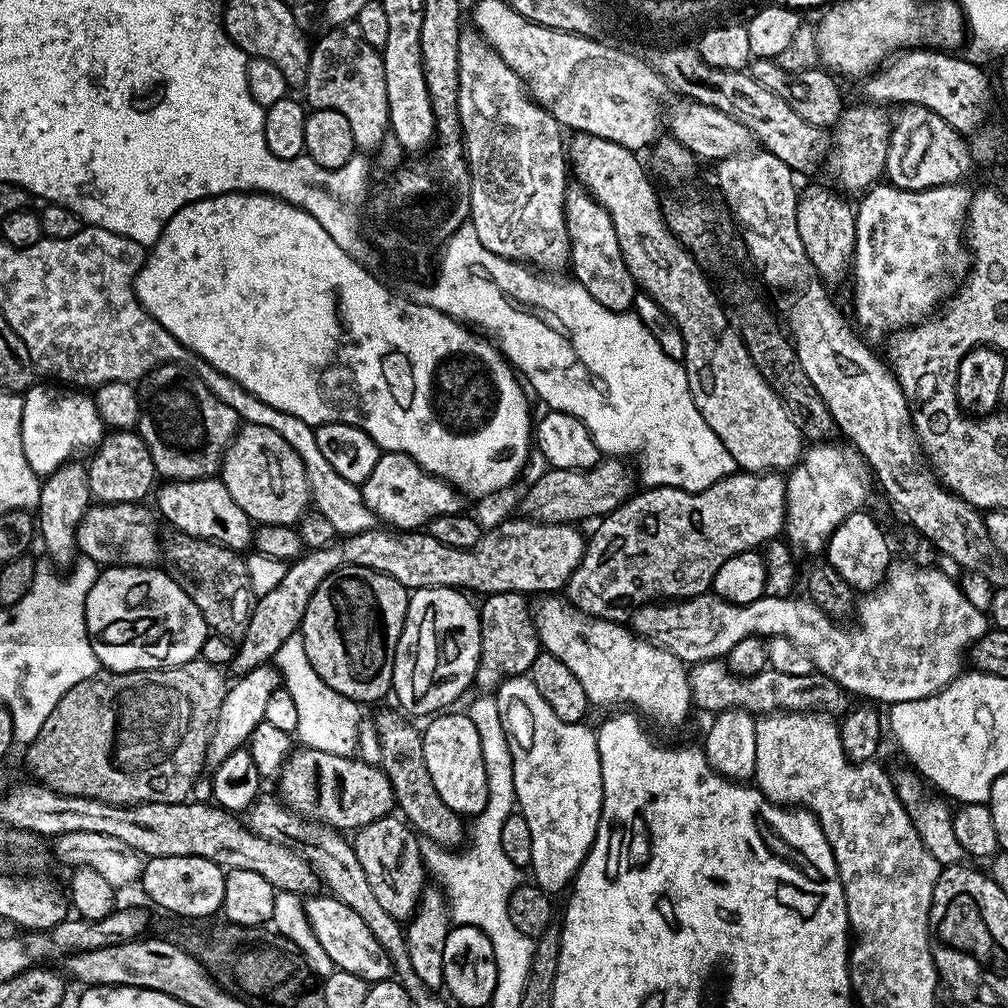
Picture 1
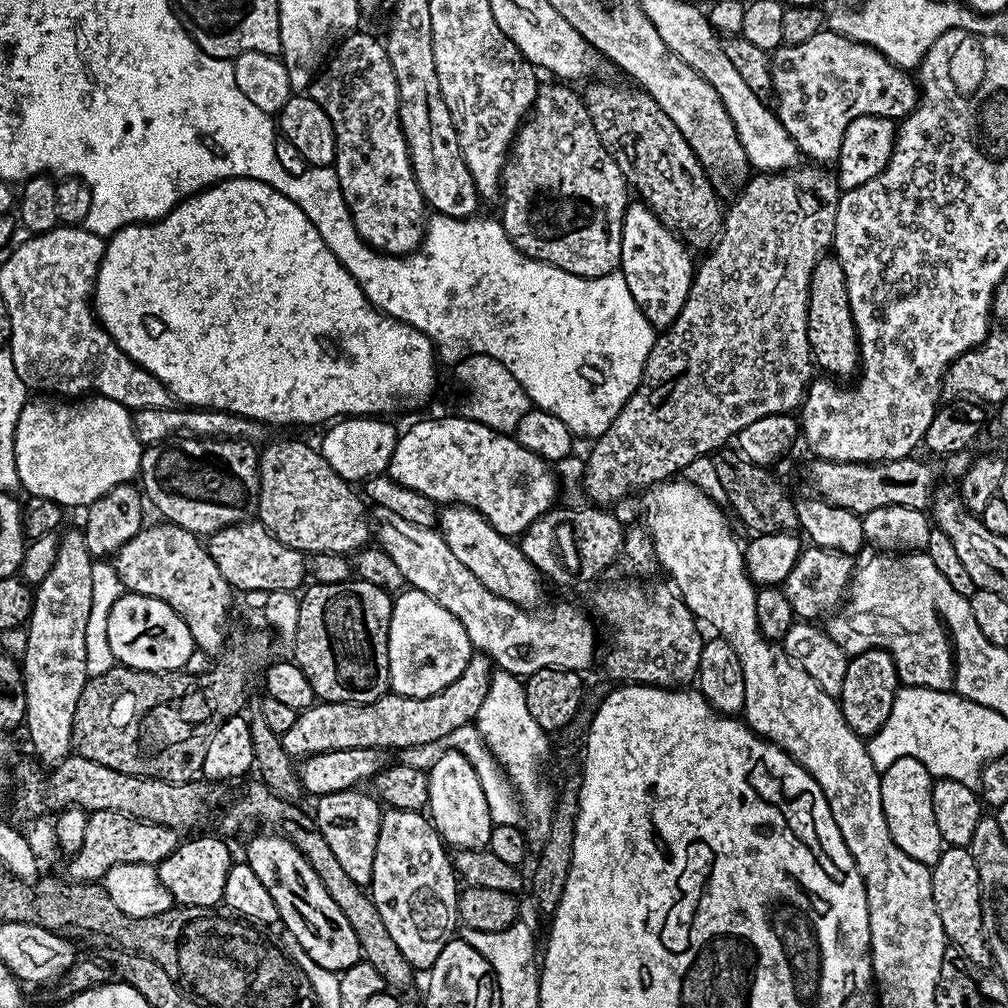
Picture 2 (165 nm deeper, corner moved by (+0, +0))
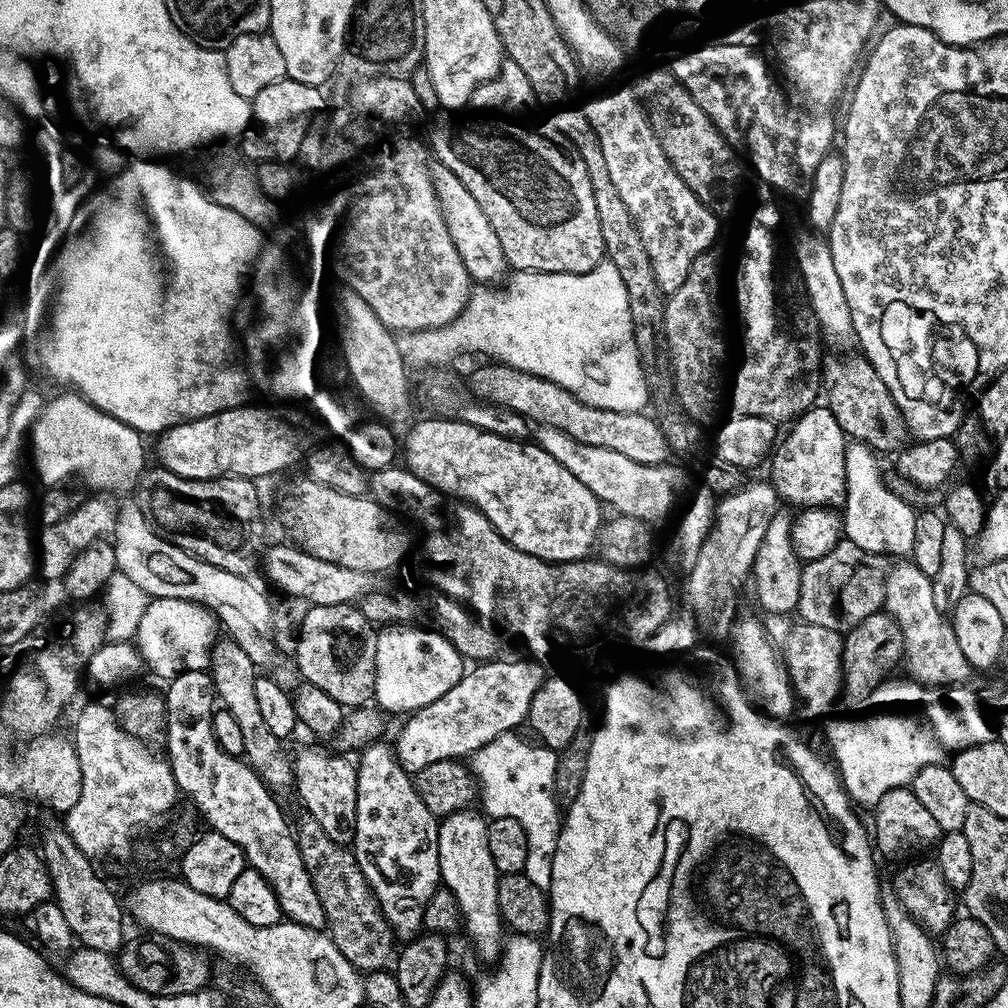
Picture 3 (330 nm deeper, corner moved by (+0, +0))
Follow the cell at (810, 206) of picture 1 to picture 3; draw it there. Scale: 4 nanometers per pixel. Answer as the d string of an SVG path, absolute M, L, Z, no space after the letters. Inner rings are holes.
M832 354L822 364L822 388L828 392L826 407L838 418L844 435L849 441L866 444L877 453L896 454L909 443L910 433L898 402L882 382L877 365L871 364L863 354Z

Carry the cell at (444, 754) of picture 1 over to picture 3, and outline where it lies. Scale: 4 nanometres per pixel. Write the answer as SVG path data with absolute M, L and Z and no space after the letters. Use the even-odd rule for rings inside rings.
M472 811L455 812L439 821L438 866L443 887L451 890L460 907L463 931L472 935L482 959L495 961L502 952L502 940L499 940L502 921L498 910L500 876L486 842L488 820L479 811Z

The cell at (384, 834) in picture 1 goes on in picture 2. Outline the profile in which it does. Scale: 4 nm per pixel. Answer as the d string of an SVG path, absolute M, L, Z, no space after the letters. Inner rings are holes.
M364 790L335 792L319 797L315 801L314 819L316 828L322 834L322 838L326 838L326 846L330 846L342 870L346 870L347 876L354 878L356 884L368 886L372 883L374 850L378 846L382 805L375 795L360 791Z

